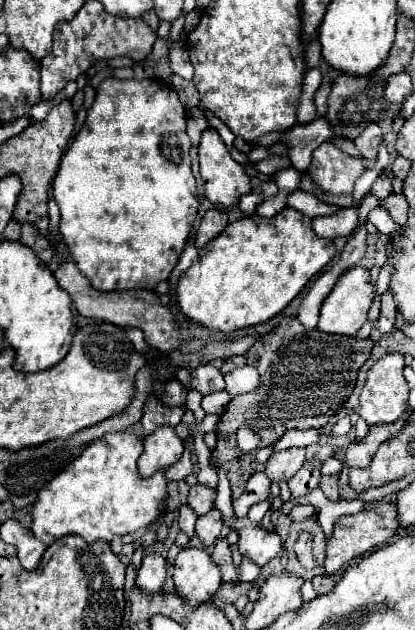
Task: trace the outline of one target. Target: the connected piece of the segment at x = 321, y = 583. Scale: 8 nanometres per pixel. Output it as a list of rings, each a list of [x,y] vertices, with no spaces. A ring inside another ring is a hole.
[[[316,575],[316,577],[312,579],[312,585],[314,585],[314,589],[316,589],[318,595],[326,595],[326,593],[332,591],[332,587],[334,587],[336,583],[334,583],[334,579],[328,577],[328,575]]]

